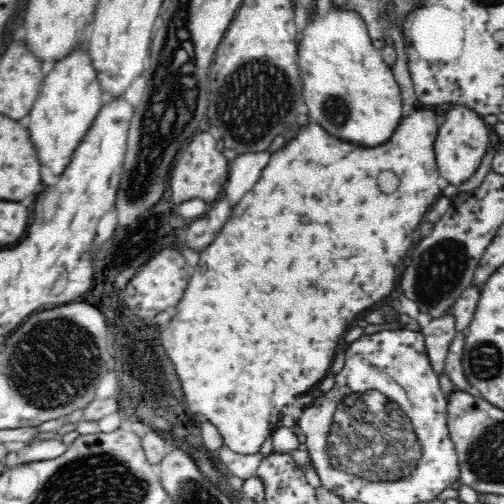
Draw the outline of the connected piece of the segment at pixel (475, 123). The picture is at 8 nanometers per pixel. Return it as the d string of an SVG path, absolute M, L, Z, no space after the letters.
M448 105L444 122L436 138L436 160L440 176L449 184L460 186L469 181L478 171L490 142L488 128L481 115L462 105Z

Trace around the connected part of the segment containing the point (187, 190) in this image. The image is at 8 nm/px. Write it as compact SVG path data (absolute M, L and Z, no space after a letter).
M202 132L176 158L176 166L172 170L172 182L170 182L172 200L176 204L182 204L192 198L204 198L206 202L212 202L220 196L226 180L228 180L226 158L216 150L216 140L208 136L208 132Z

